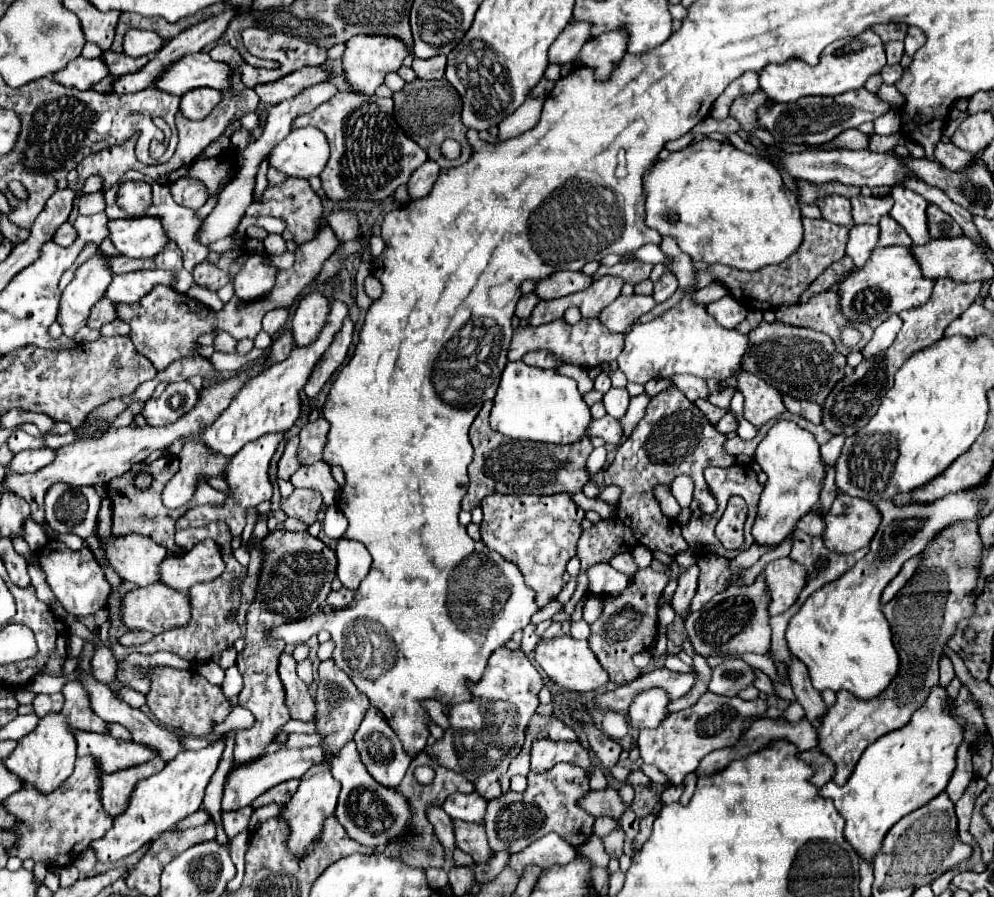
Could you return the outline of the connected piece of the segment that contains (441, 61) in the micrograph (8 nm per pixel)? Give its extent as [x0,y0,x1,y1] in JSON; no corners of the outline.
[412,55,446,79]

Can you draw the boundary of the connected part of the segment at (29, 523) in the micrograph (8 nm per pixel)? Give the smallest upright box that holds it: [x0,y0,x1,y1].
[24,517,48,551]

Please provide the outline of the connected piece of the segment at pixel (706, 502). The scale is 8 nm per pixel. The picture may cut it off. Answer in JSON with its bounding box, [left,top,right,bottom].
[604,389,736,557]

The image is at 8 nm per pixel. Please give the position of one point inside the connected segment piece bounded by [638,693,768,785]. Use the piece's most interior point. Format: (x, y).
(676, 747)

